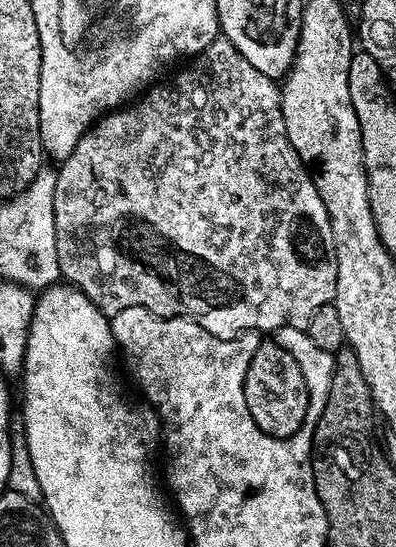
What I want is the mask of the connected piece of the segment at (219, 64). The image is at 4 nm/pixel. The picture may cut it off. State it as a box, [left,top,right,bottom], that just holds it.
[55,36,338,338]

